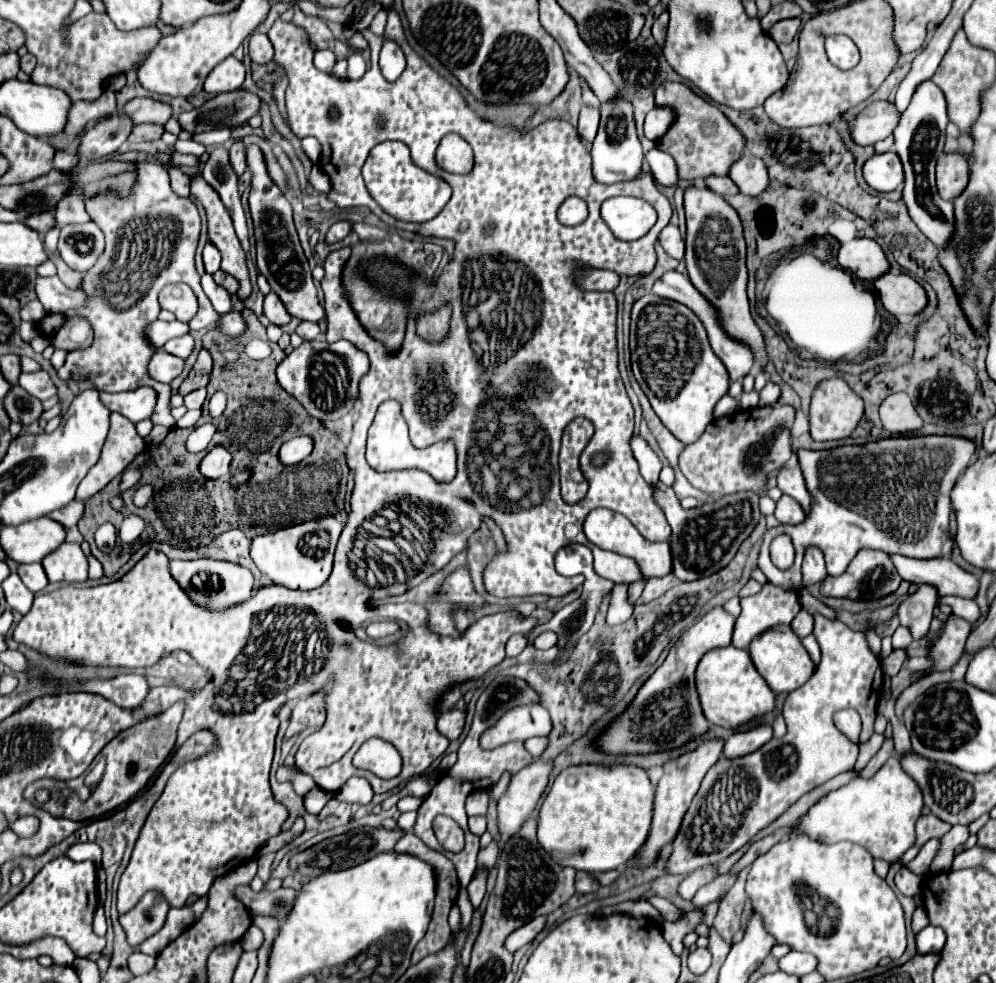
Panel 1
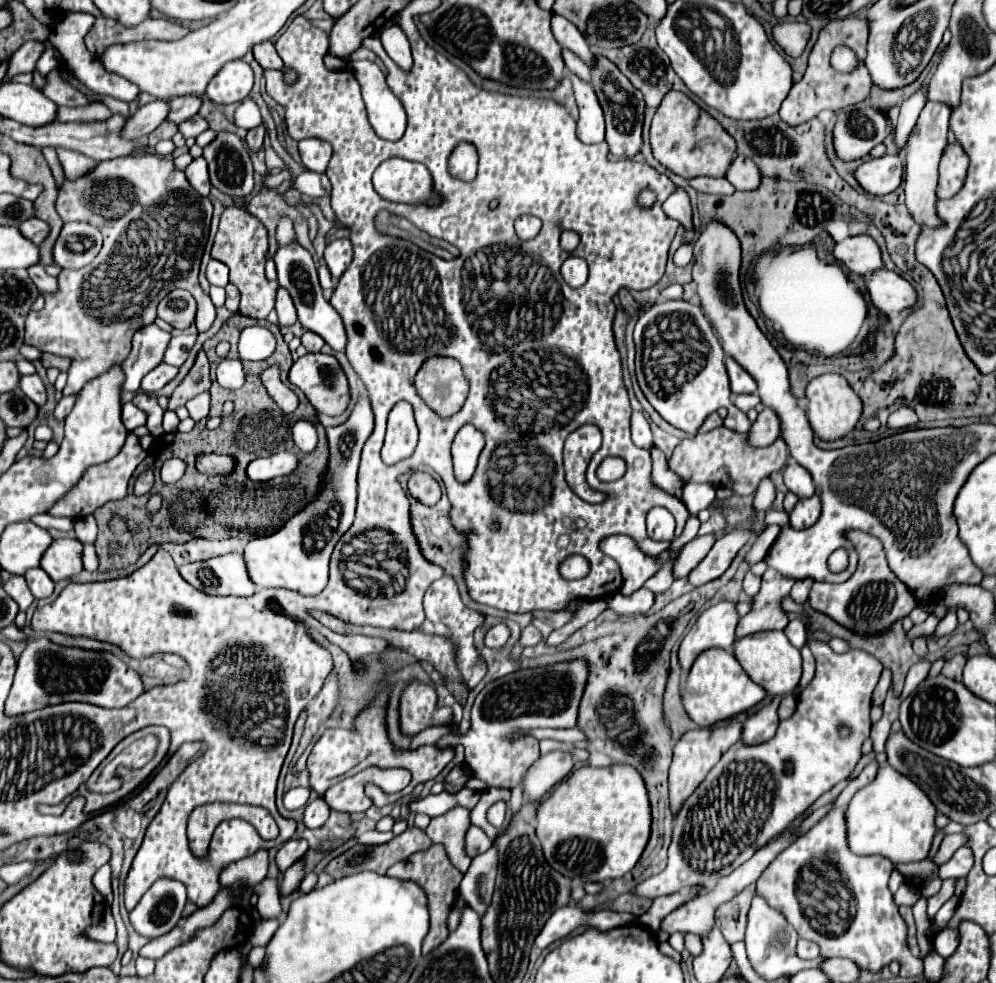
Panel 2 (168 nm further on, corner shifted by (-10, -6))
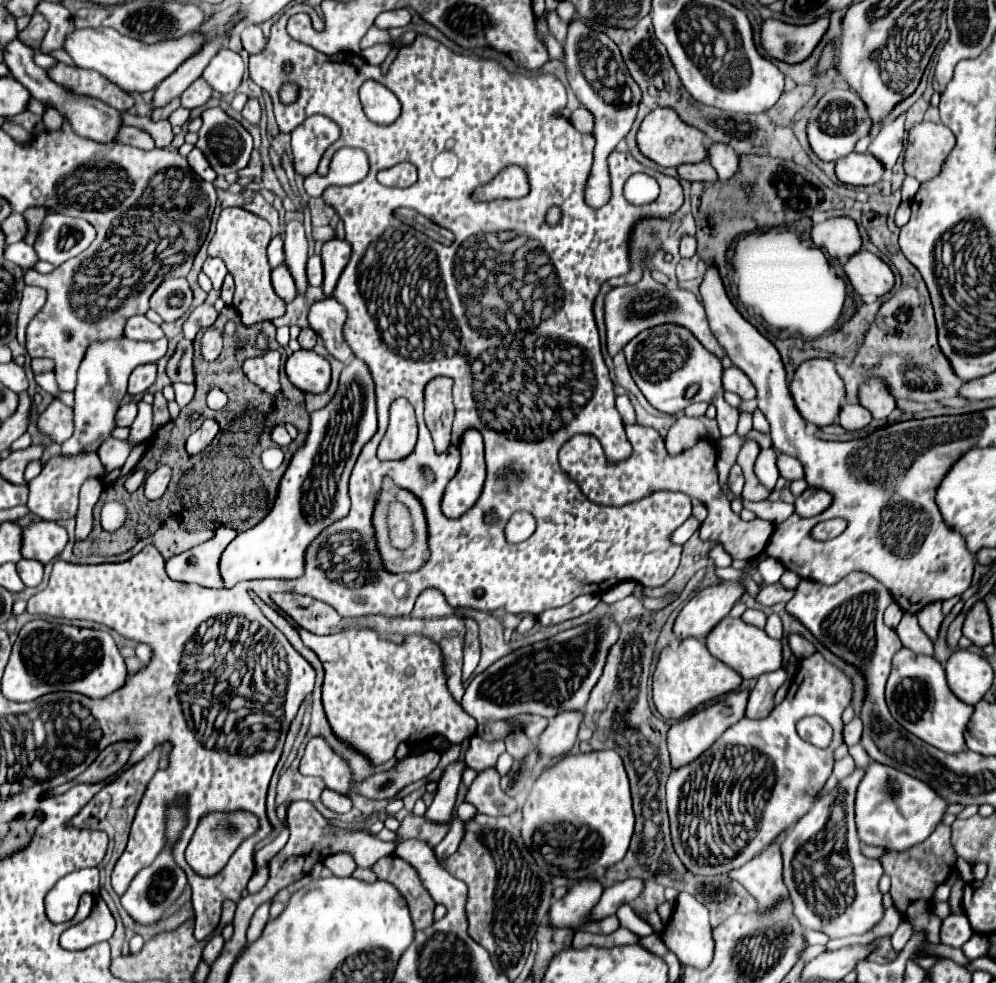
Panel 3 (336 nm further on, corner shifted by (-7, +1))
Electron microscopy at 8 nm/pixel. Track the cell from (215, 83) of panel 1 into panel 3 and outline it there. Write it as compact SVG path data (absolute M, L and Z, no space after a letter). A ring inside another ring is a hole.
M229 48L219 50L219 54L209 62L209 66L203 72L203 78L209 82L209 86L221 94L235 92L241 84L245 72L245 64L241 56Z

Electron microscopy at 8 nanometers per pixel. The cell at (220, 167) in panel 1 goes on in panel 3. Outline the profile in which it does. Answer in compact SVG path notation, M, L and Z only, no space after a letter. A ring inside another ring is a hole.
M219 106L207 108L201 114L201 118L203 118L203 126L199 130L197 148L207 156L211 168L219 176L227 176L231 172L239 172L241 168L245 168L247 162L249 162L249 154L253 150L253 138L251 138L251 134L235 118L227 116Z

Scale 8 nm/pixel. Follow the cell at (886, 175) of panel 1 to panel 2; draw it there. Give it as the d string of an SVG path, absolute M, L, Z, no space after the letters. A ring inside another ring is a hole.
M884 155L880 159L870 159L856 169L856 179L864 191L872 195L888 195L902 185L902 159L898 155Z

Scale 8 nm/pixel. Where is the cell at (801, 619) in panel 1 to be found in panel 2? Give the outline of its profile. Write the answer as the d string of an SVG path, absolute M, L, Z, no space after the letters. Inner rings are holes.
M792 619L790 625L784 629L784 633L790 637L790 643L794 643L794 647L802 649L808 641L808 633L806 633L806 625L802 619Z

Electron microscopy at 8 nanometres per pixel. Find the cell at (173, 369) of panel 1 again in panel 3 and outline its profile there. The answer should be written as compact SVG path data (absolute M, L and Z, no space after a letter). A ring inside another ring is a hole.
M143 364L143 366L137 366L137 368L131 372L127 392L129 392L131 396L143 394L143 392L155 382L155 376L157 376L157 366L155 366L155 364Z

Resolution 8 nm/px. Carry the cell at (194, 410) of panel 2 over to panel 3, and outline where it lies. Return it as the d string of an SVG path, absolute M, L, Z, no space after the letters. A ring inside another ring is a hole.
M173 382L173 390L175 390L175 402L183 408L187 406L193 396L195 396L195 386L193 384L181 384L181 382Z

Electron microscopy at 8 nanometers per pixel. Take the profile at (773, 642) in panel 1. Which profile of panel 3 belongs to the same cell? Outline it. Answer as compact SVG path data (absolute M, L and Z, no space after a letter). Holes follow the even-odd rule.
M725 616L705 638L705 646L711 652L713 658L721 660L723 664L731 666L741 678L757 678L759 674L779 670L781 664L781 646L783 642L767 638L767 634L761 628L745 624L741 618Z

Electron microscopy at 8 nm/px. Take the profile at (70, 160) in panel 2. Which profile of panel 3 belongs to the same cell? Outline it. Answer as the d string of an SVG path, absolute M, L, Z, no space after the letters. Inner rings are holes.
M45 106L45 112L43 112L43 124L45 124L45 128L59 130L61 122L63 122L61 112L57 108L53 108L53 106Z

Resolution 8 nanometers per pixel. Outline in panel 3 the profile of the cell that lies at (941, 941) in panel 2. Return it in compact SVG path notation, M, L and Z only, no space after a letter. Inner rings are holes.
M951 914L943 920L941 926L941 942L953 948L961 948L973 936L971 924L965 914Z

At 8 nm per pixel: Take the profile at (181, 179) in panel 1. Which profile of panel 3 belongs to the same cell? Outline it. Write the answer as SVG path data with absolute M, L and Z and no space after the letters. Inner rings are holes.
M193 148L191 152L189 152L189 156L187 156L187 160L189 160L189 166L203 178L203 180L207 180L207 182L213 182L215 180L215 170L209 166L209 162L205 160L205 156L197 150L197 148Z

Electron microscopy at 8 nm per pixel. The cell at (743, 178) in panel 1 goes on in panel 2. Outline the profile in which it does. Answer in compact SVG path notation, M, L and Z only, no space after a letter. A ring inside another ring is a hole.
M736 157L726 173L726 179L738 191L754 191L762 183L762 173L754 161L750 161L746 157Z

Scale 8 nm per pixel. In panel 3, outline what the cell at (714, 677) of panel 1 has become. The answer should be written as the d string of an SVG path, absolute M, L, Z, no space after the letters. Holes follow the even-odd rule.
M685 638L665 646L657 658L653 672L653 704L655 710L669 720L681 720L691 714L699 704L717 700L719 696L739 688L741 678L729 666L723 666L717 658L707 654L703 640Z

